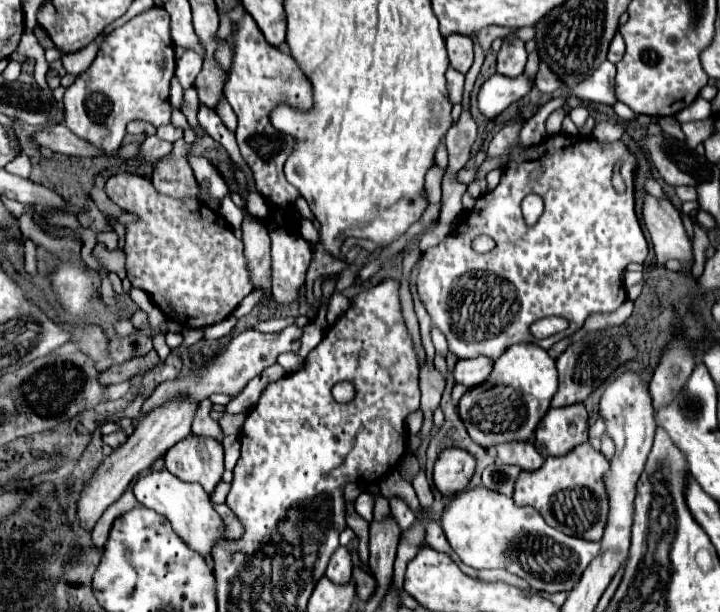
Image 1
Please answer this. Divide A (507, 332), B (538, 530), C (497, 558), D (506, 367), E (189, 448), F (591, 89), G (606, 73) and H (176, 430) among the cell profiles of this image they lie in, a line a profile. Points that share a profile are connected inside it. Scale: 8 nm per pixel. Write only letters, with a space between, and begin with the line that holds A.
A
B C
D
E
F G
H

